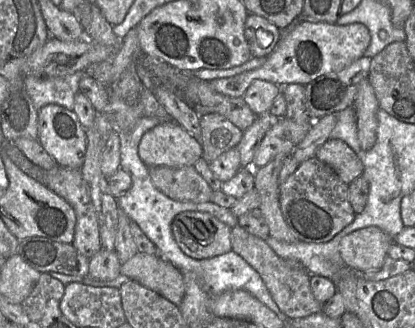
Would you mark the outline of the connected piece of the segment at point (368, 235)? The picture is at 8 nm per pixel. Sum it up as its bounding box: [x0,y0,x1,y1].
[340,226,394,273]

